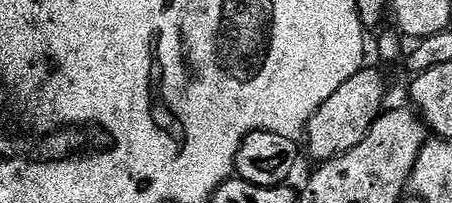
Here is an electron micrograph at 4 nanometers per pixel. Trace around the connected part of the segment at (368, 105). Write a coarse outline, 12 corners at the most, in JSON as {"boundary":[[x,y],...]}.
{"boundary":[[375,70],[349,76],[307,121],[306,157],[322,164],[365,139],[383,114]]}

